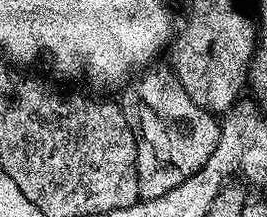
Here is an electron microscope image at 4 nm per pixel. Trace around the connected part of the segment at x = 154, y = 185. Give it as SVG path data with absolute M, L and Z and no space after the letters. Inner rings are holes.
M143 68L125 86L126 94L120 98L122 112L125 113L126 120L130 122L138 138L136 171L138 172L138 191L143 198L162 196L166 192L172 191L174 187L178 187L189 176L200 171L208 162L209 156L216 150L217 141L221 135L219 118L215 114L204 112L199 105L192 103L192 99L175 77L173 68L154 68Z

